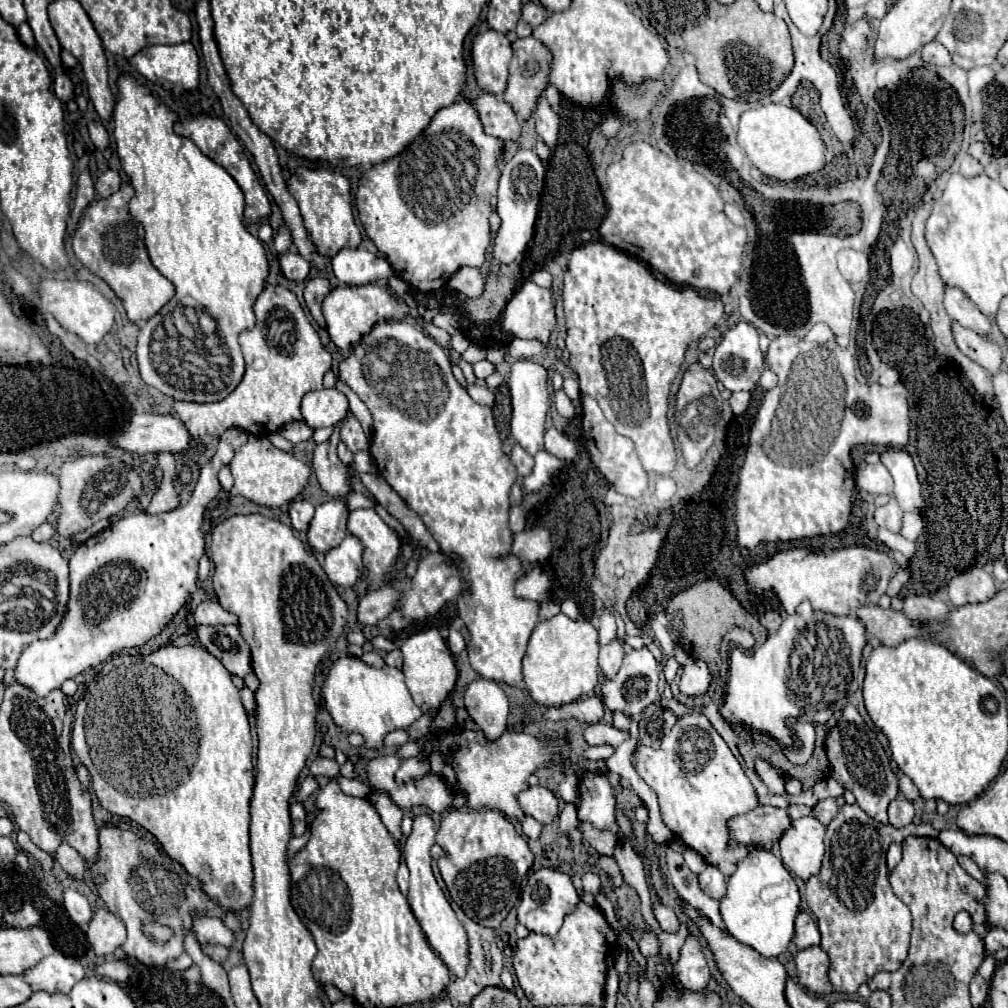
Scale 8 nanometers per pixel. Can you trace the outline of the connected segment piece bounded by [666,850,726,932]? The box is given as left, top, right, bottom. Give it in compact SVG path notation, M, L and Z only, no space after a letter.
M666 850L666 868L668 868L668 876L672 886L676 888L676 892L694 908L698 908L702 914L706 914L706 918L720 928L722 932L726 932L726 924L720 916L720 906L718 900L712 900L710 896L706 896L700 886L698 886L698 876L690 872L690 868L686 866L682 854Z

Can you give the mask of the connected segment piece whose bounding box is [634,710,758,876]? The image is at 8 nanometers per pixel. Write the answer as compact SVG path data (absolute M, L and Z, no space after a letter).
M696 710L680 716L678 722L674 724L672 732L662 738L662 744L658 750L652 750L652 748L646 748L644 744L638 744L634 756L636 756L636 772L658 796L664 824L690 850L698 852L706 864L712 864L712 866L720 868L726 876L730 876L736 870L736 864L744 856L748 856L752 848L744 846L744 844L730 846L730 830L726 828L726 824L730 818L754 810L758 806L758 798L756 798L756 790L754 790L752 782L748 780L748 776L744 774L740 762L734 758L728 744L714 730L714 726L708 722L708 718Z

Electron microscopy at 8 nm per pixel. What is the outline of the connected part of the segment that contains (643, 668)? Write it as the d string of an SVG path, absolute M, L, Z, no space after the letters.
M648 648L642 650L632 650L628 654L624 654L622 666L618 670L618 674L614 678L606 678L602 680L602 688L600 688L600 698L602 704L610 710L610 712L624 712L626 716L636 716L640 714L648 704L658 700L658 670L656 670L656 658Z

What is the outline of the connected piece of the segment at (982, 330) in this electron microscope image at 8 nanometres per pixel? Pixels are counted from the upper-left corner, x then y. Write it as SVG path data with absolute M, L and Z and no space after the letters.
M944 286L944 308L948 316L960 322L964 328L970 328L982 336L990 334L990 320L978 310L978 306L954 286Z

